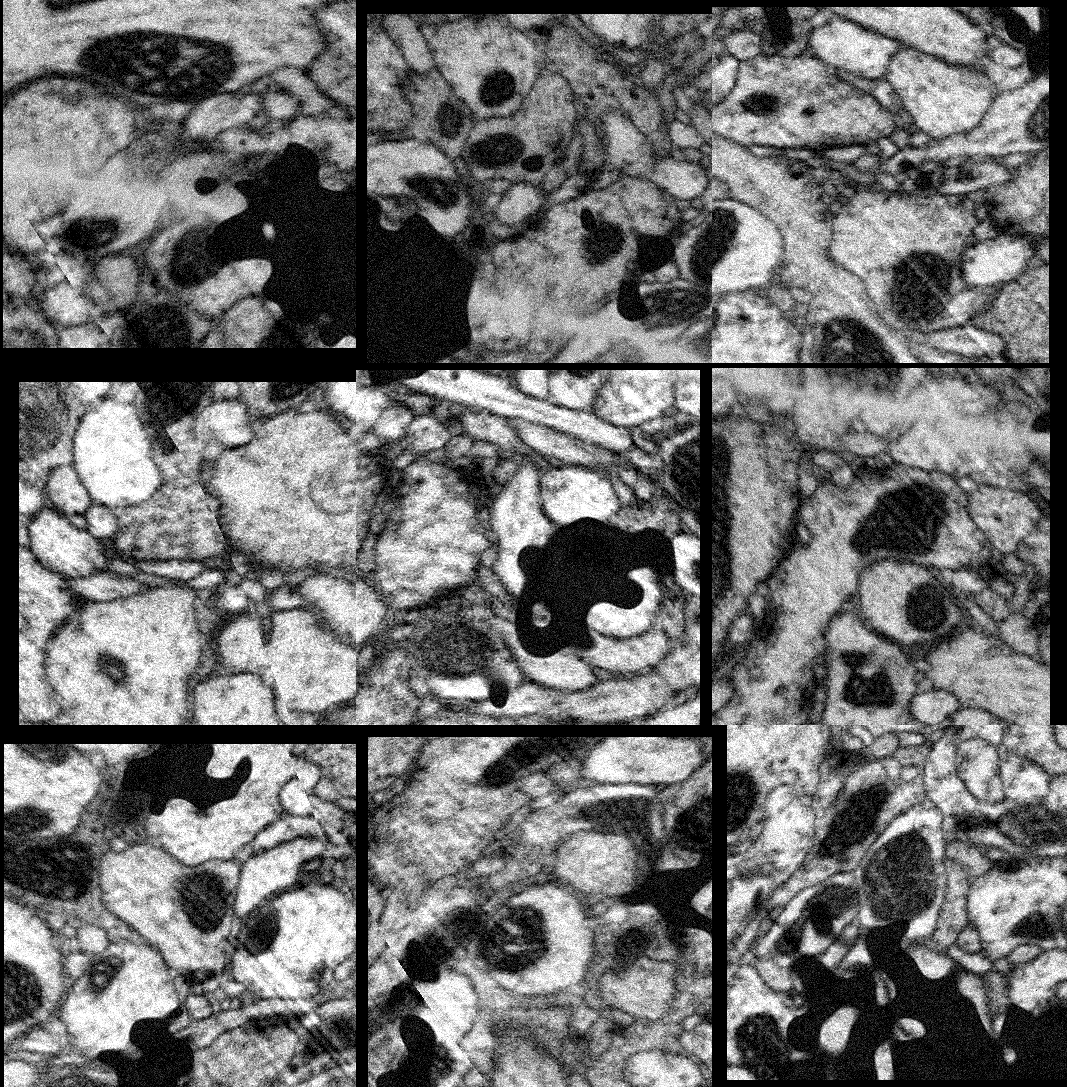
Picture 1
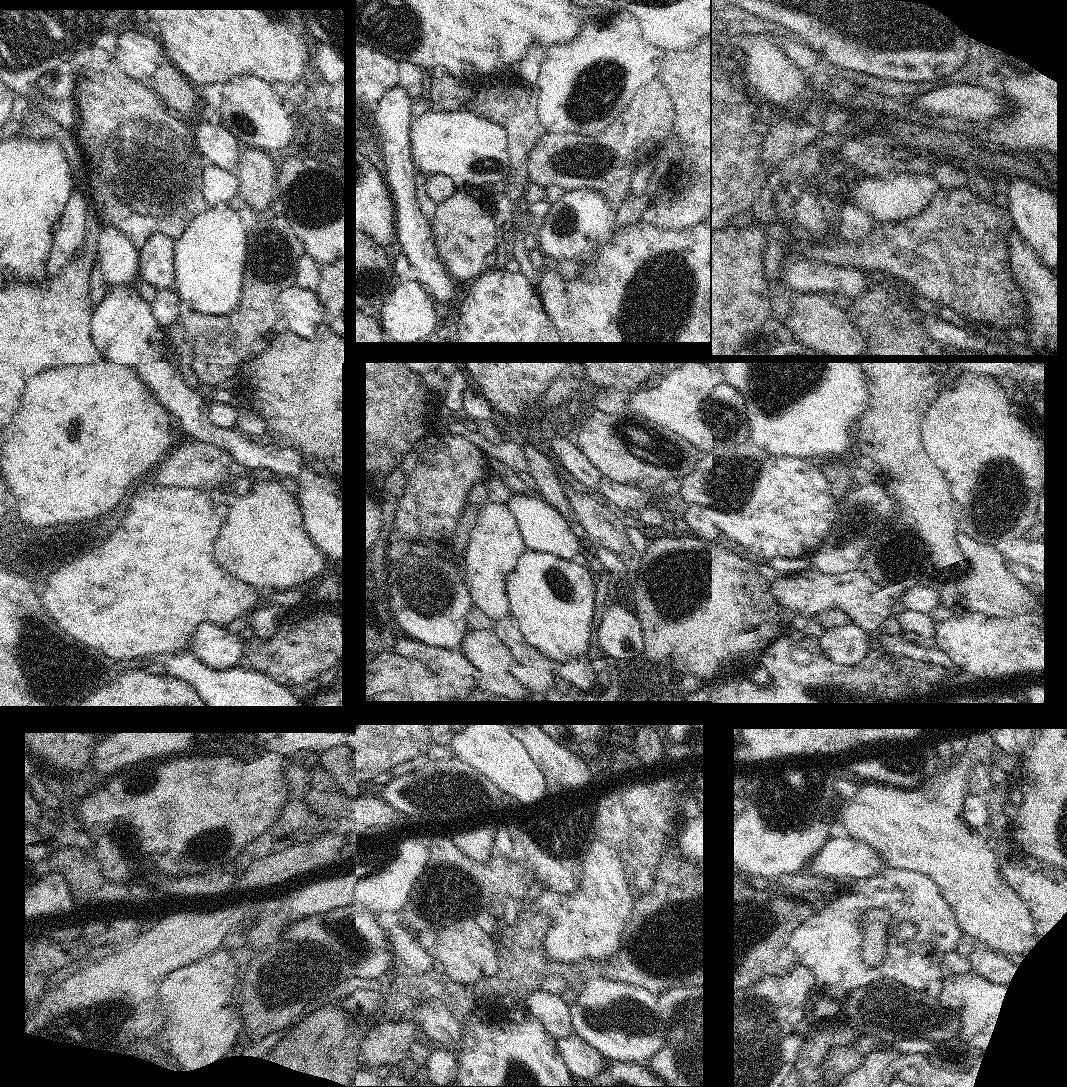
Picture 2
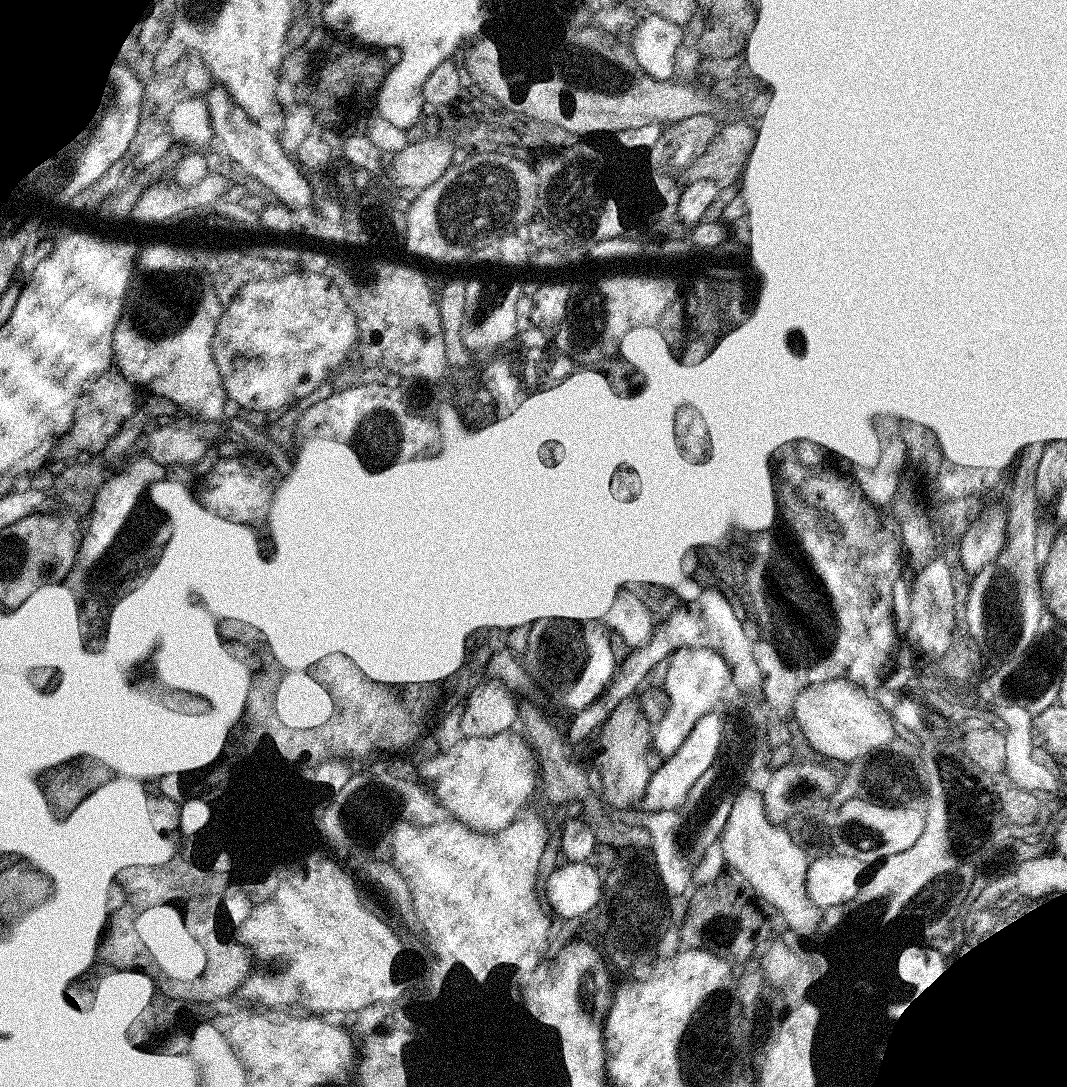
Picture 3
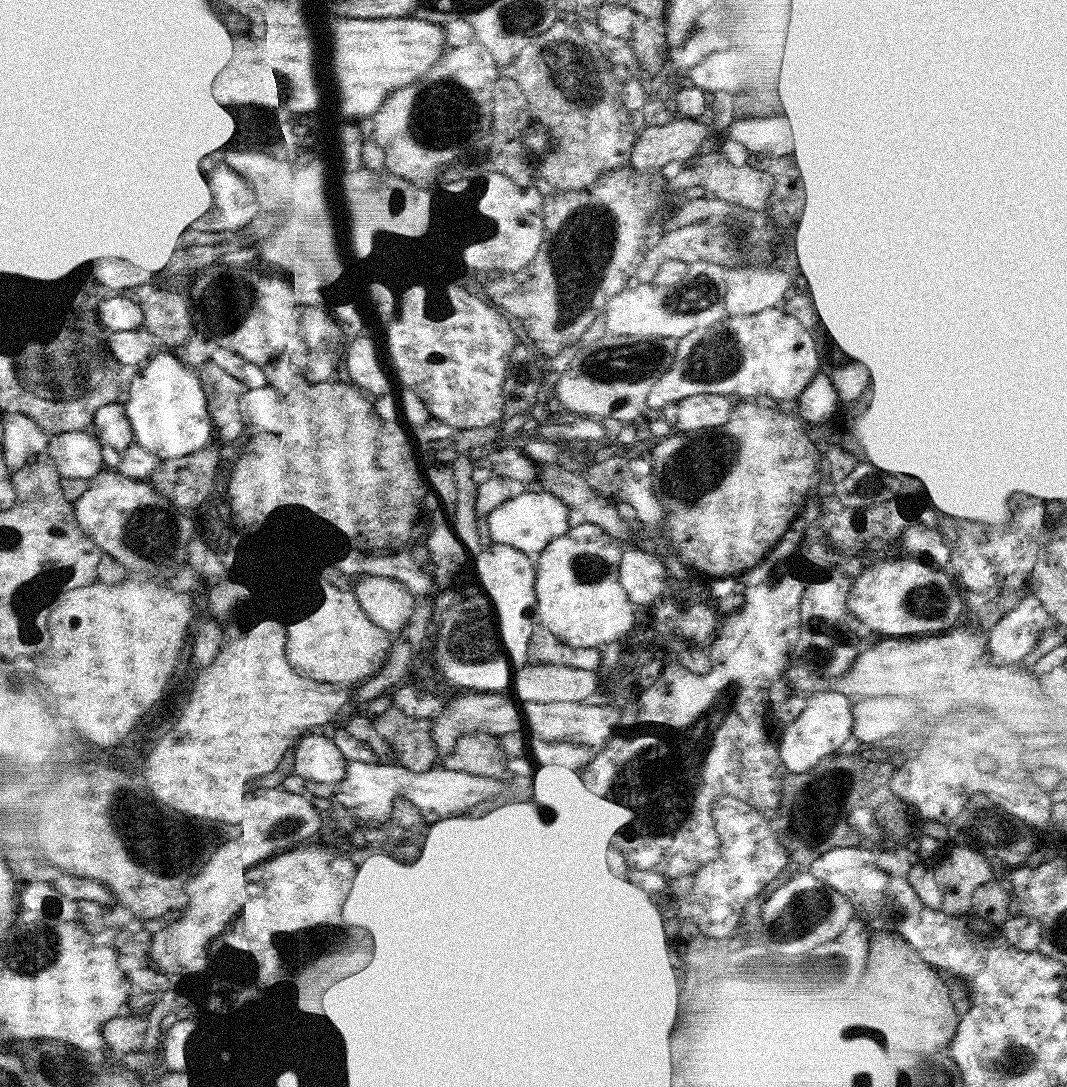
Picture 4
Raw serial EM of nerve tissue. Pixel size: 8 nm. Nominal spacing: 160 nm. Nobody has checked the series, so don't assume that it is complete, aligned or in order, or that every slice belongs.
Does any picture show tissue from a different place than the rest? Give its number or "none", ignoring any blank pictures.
none

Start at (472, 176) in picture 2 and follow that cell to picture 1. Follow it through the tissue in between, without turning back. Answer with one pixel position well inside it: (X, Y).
(444, 203)

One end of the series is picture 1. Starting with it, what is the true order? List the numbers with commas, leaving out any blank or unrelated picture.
1, 2, 4, 3

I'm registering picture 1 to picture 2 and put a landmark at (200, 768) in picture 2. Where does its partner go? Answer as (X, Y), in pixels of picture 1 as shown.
(301, 907)

